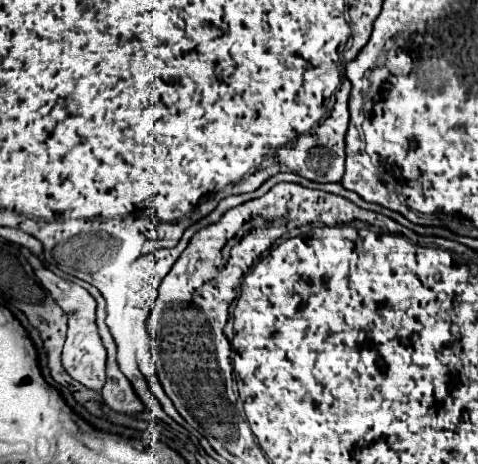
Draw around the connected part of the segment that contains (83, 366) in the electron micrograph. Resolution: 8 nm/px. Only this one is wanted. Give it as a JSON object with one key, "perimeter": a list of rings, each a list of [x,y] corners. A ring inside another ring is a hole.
{"perimeter":[[[45,267],[35,269],[35,275],[41,281],[41,285],[51,293],[51,297],[61,305],[61,309],[69,315],[69,331],[67,331],[67,341],[65,341],[65,349],[63,349],[63,367],[65,367],[65,371],[75,381],[79,381],[81,385],[91,387],[93,391],[101,391],[103,385],[105,385],[105,357],[107,357],[107,351],[105,351],[103,341],[97,333],[95,299],[81,285],[71,283],[67,279],[61,279]]]}

